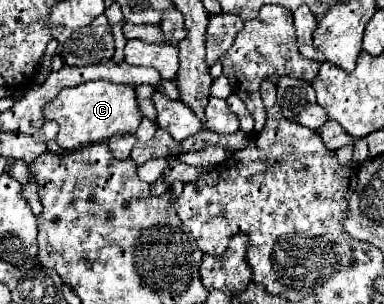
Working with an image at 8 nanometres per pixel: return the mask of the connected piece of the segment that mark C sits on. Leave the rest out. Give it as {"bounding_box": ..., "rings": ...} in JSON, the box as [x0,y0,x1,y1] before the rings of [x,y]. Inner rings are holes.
{"bounding_box":[44,80,142,152],"rings":[[[96,80],[96,82],[84,82],[74,88],[64,88],[54,100],[50,100],[44,106],[44,118],[58,122],[60,132],[56,136],[56,142],[60,144],[62,150],[72,152],[90,146],[92,142],[132,136],[142,120],[142,114],[138,108],[134,86]]]}

